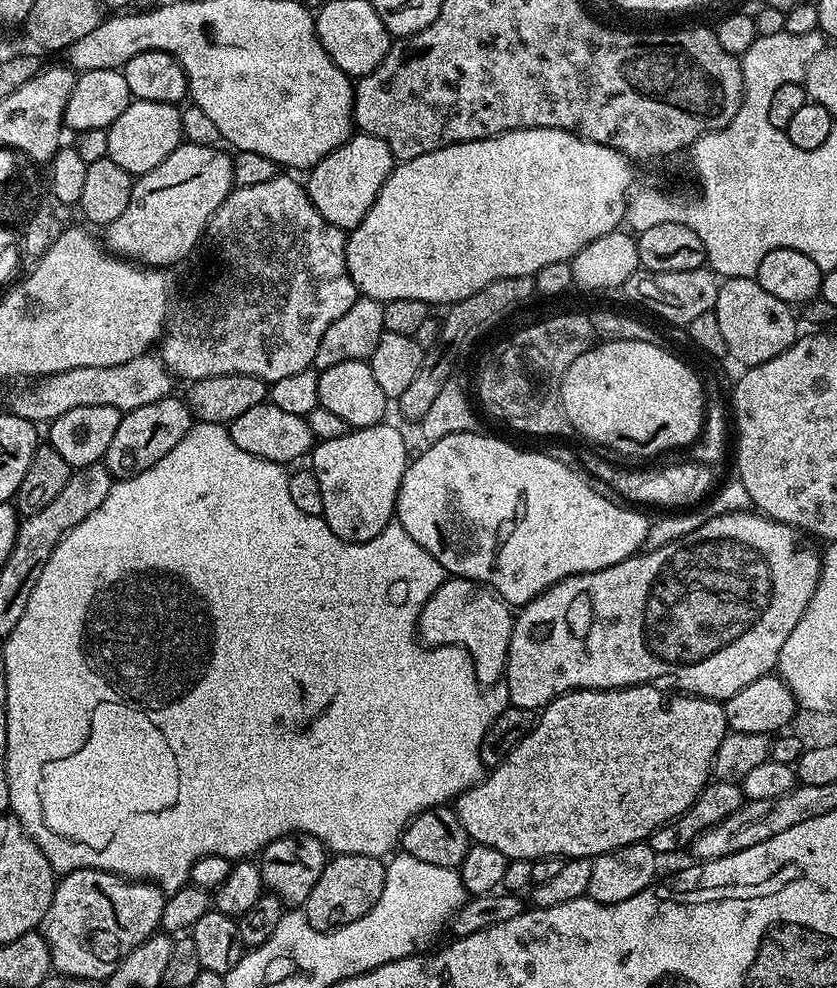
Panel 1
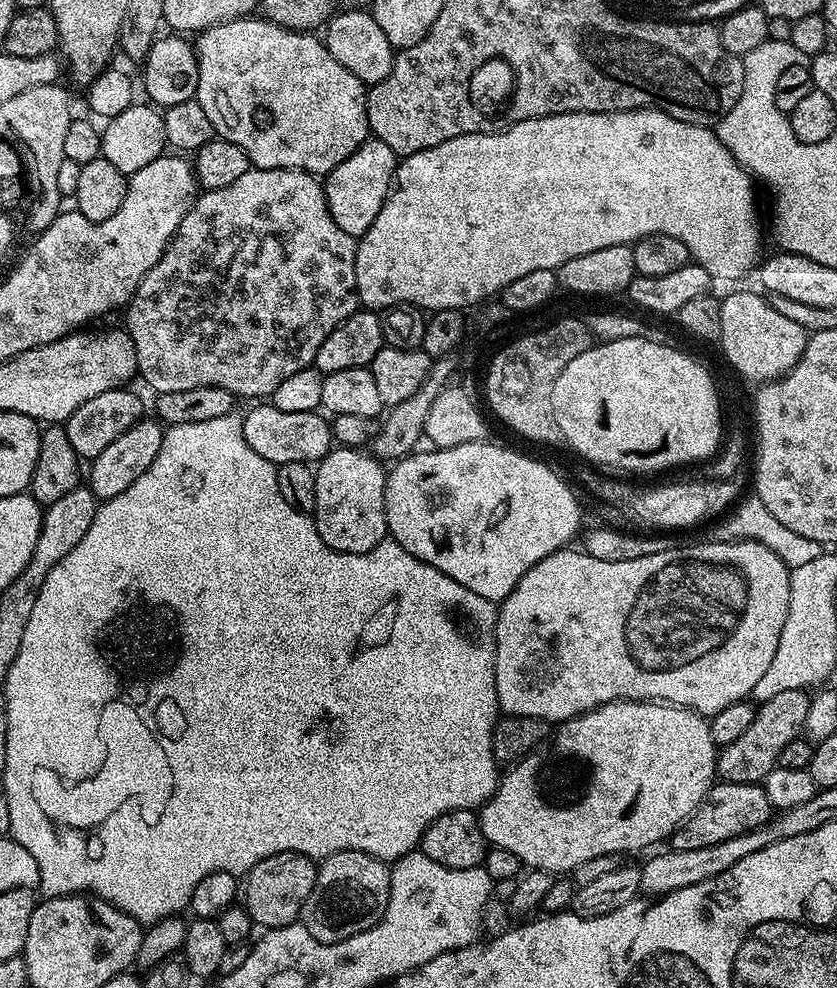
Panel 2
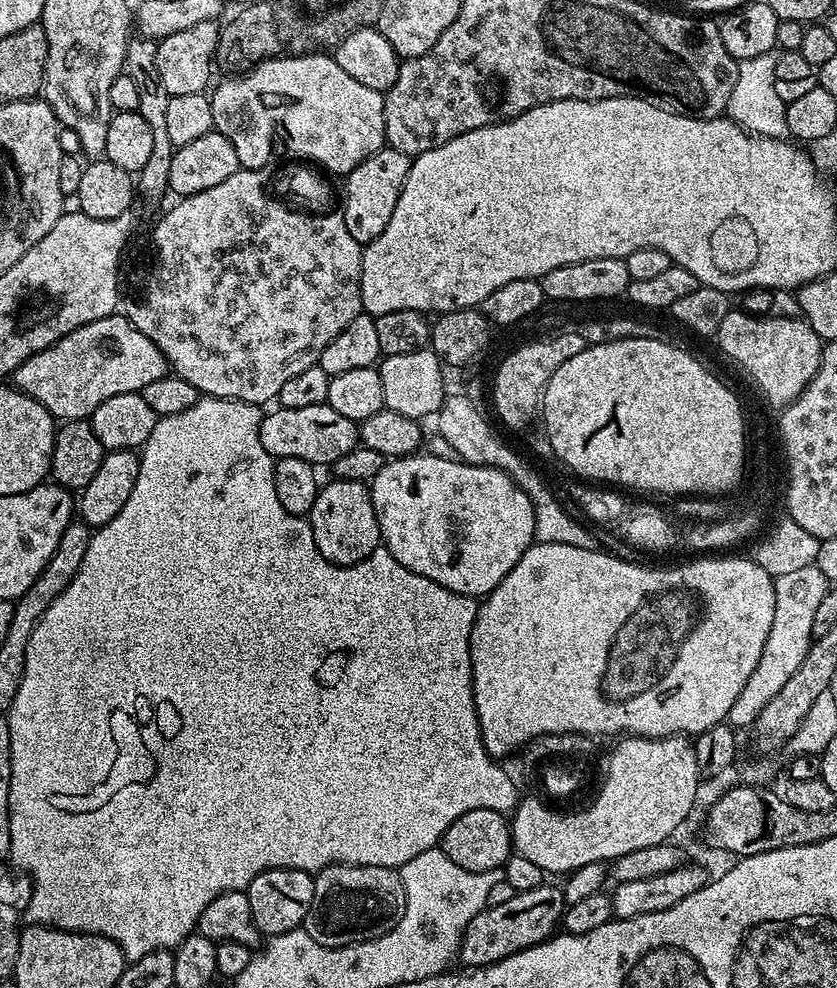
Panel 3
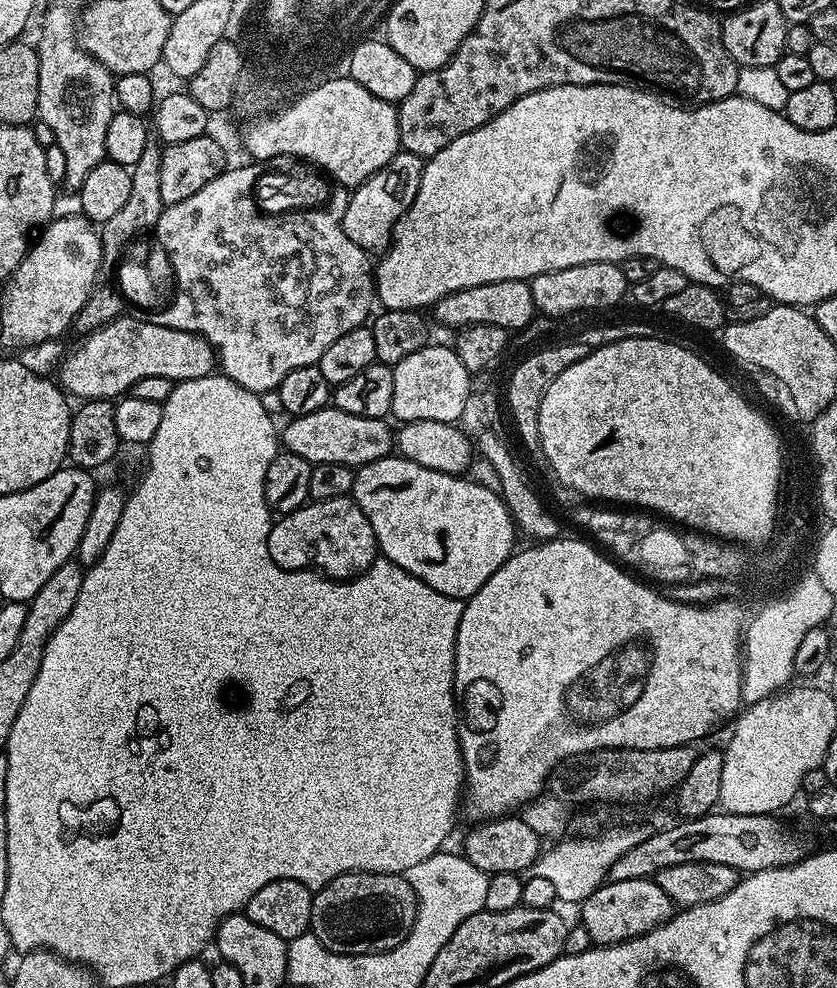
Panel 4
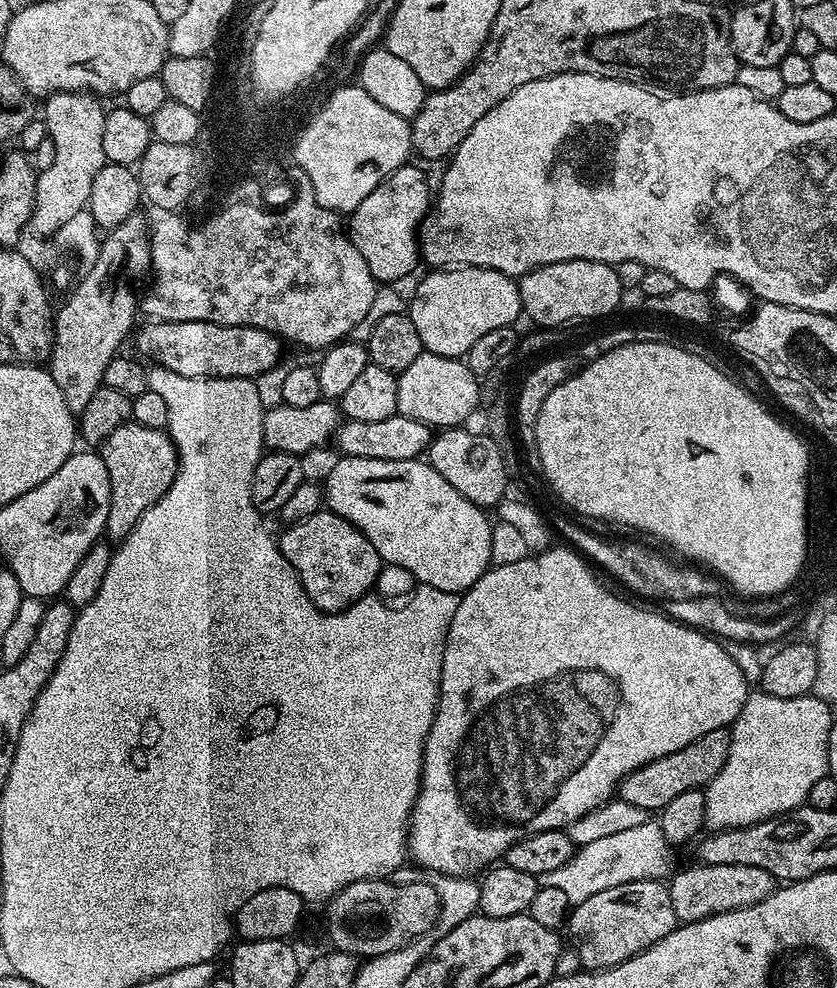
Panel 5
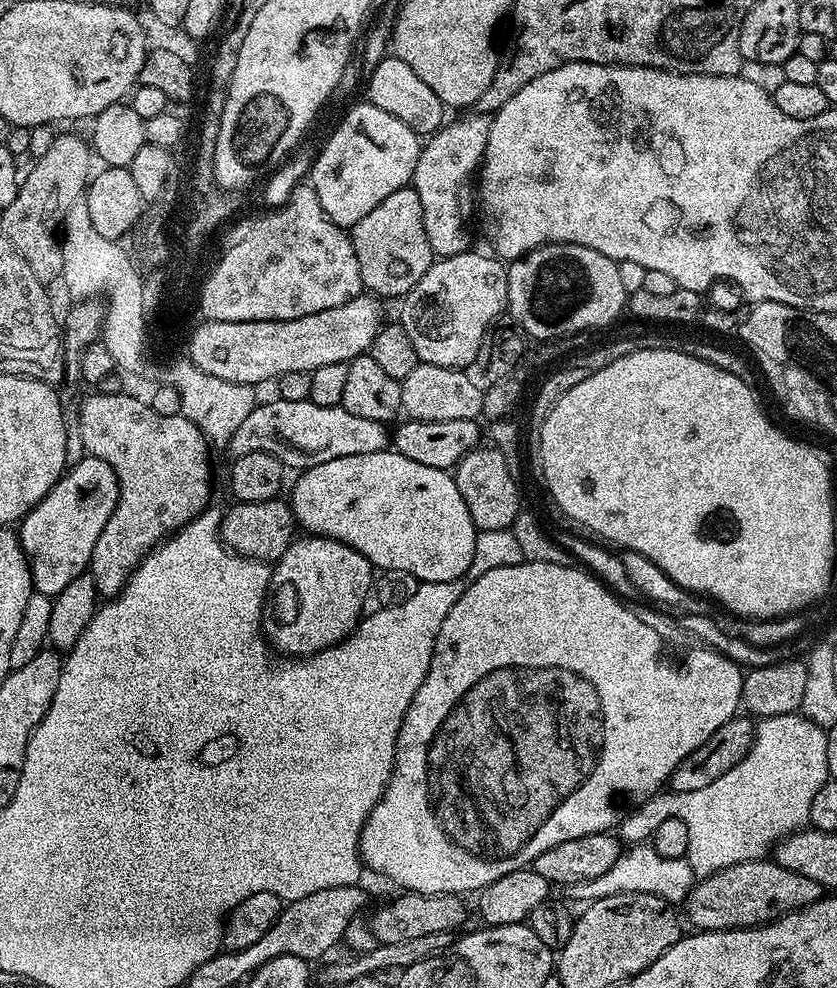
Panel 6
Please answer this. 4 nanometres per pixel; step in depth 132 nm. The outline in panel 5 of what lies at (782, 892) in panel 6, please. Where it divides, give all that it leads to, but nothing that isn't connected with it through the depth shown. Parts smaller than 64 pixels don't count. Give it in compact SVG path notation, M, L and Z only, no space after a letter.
M693 863L693 868L675 871L667 881L670 902L674 906L674 914L680 924L693 924L718 914L726 914L730 910L742 910L746 906L754 906L762 902L776 891L778 882L766 870L758 870L758 866L730 866L729 864Z

